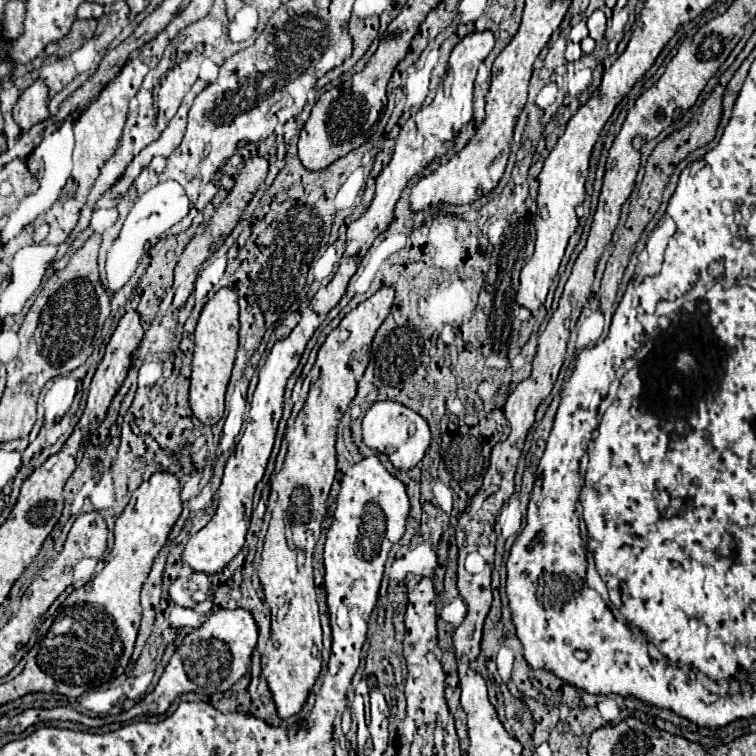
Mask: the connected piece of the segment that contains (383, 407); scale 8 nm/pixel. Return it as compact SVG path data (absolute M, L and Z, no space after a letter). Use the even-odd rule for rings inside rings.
M394 401L374 403L362 419L362 433L364 433L364 443L380 453L386 453L396 469L416 467L430 445L428 421L416 411Z

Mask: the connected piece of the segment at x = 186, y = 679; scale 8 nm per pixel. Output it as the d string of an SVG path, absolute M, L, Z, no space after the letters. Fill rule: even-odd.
M218 609L210 615L210 619L194 629L190 635L184 637L182 645L174 651L170 663L166 665L158 685L154 687L152 693L148 693L140 703L136 703L130 711L124 711L120 715L108 715L108 717L86 717L70 707L56 707L56 709L28 709L28 711L22 711L20 715L12 717L6 733L22 733L26 731L28 727L32 727L34 723L40 723L40 721L76 721L76 723L82 723L86 727L102 727L102 725L108 725L108 723L126 723L130 721L132 717L136 715L162 715L168 711L170 703L182 695L182 693L188 693L188 691L196 691L196 693L206 693L206 695L216 695L216 693L224 693L228 691L248 669L250 665L250 655L256 647L256 641L258 641L258 625L252 617L250 611L246 609ZM184 659L188 659L188 675L186 675L186 669L184 669Z

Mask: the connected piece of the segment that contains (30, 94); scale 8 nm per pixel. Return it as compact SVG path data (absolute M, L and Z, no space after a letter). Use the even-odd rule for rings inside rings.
M36 79L28 89L22 91L20 99L14 105L14 121L22 131L28 131L38 121L50 117L48 113L48 85L42 79Z

